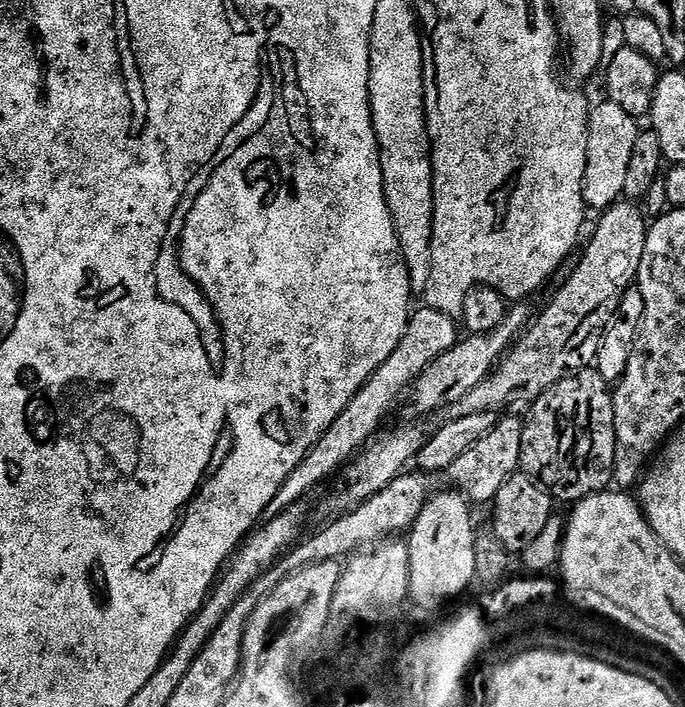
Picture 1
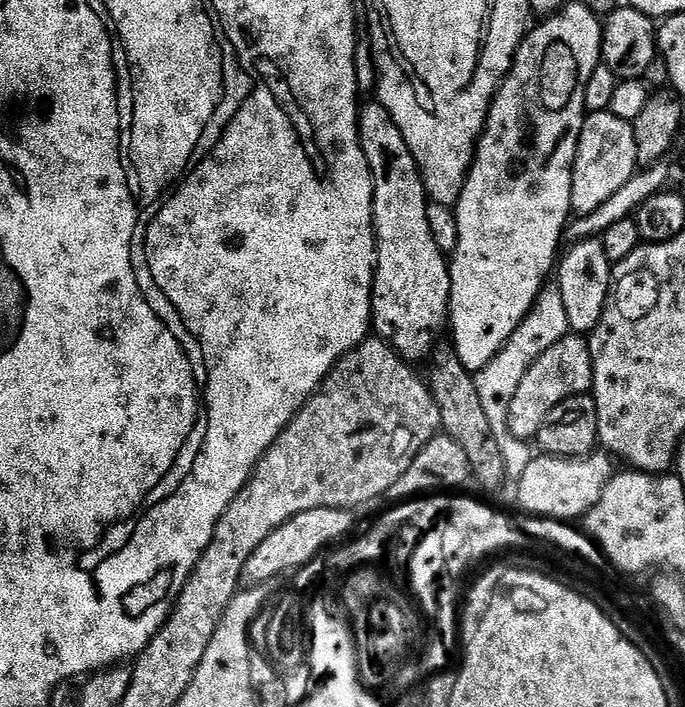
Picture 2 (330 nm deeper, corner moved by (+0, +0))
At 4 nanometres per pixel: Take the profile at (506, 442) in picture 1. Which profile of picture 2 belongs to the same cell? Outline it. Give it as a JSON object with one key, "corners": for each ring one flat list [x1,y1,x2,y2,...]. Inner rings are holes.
{"corners":[[570,334,562,338,562,342,554,342,530,370,526,370,526,378,522,378,518,391,514,394,514,402,510,402,508,428,519,440,535,441,542,430,542,422,546,422,546,414,554,410,566,398,583,396,592,390,592,355,587,339,580,334]]}

